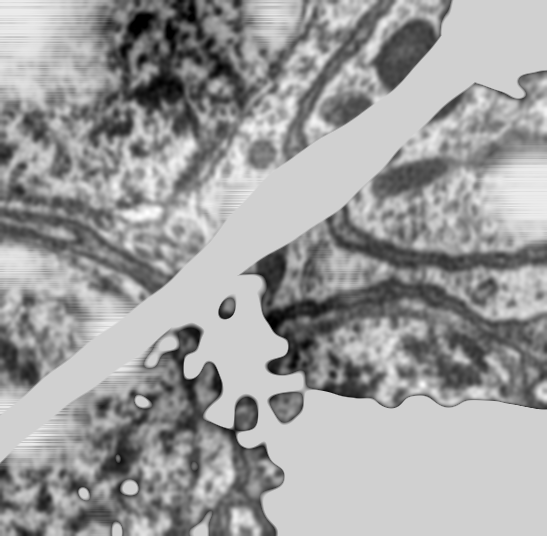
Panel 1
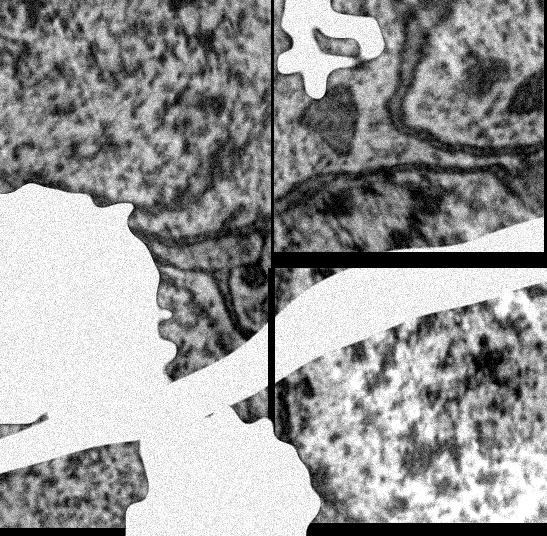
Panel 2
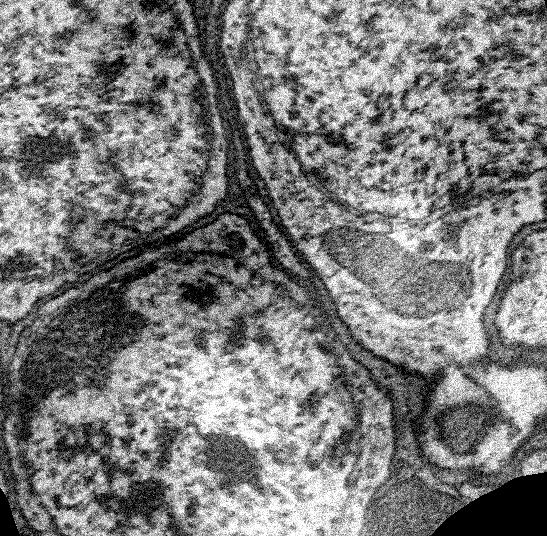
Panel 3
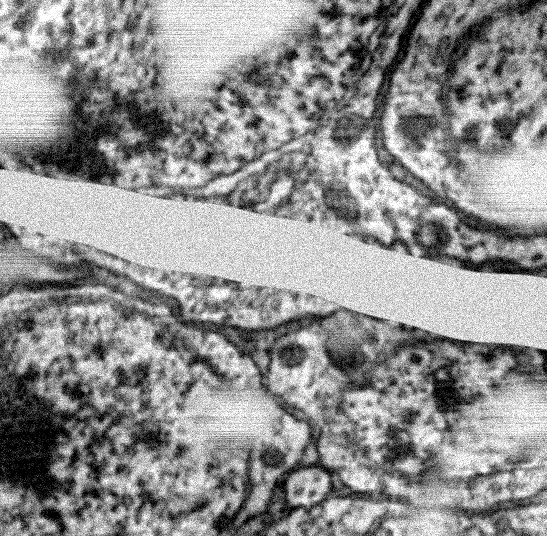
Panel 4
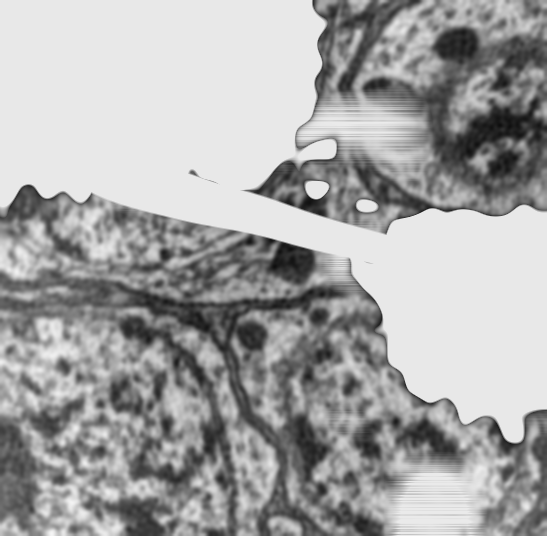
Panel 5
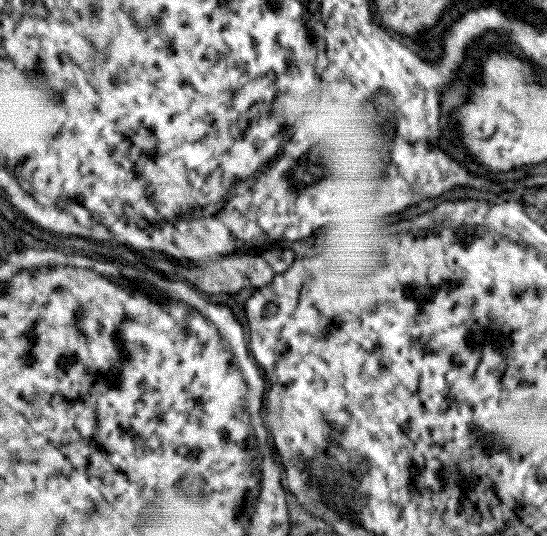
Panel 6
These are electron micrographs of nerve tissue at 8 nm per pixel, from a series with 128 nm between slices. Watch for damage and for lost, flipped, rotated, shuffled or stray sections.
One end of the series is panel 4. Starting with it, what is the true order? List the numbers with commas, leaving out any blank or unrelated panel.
4, 5, 1, 2, 6, 3

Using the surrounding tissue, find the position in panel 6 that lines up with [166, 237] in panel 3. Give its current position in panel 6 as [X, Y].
[255, 369]

